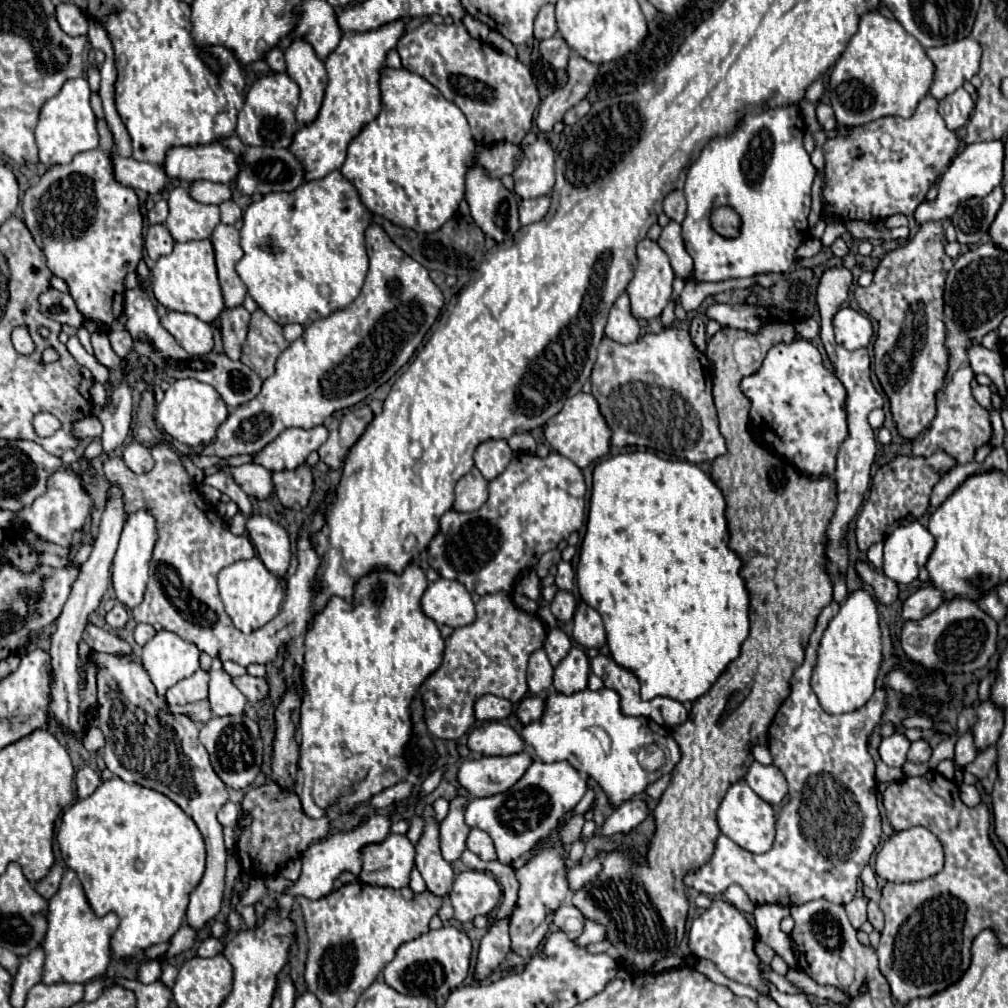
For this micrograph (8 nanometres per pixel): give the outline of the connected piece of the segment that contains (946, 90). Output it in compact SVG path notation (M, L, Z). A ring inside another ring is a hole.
M962 38L946 46L928 48L926 54L936 66L930 94L938 100L952 94L978 72L982 48L974 38Z

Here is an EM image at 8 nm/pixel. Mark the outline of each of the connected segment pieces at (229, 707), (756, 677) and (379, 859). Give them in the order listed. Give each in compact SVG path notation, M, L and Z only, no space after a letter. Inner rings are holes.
M220 660L212 662L210 670L210 710L216 716L242 714L246 706L246 696L232 684L232 678L222 670Z
M770 324L770 326L764 326L760 334L748 334L748 332L744 332L744 330L736 330L736 328L728 328L728 326L726 326L726 328L722 328L720 332L716 332L716 334L712 336L712 340L708 342L706 356L708 356L708 360L712 360L712 364L714 364L714 402L716 402L716 410L718 410L720 432L722 432L722 436L724 436L724 440L726 440L726 448L728 448L728 452L726 452L724 456L718 456L718 458L712 462L712 480L716 482L716 486L722 490L722 494L724 494L724 498L726 498L726 520L728 520L728 528L730 528L730 548L732 548L732 550L742 558L742 562L744 562L742 576L744 576L746 586L748 586L748 592L750 592L750 636L744 640L744 644L742 644L742 652L740 652L738 660L730 662L728 668L726 668L726 672L716 680L716 684L710 688L710 692L704 694L702 698L698 698L698 700L694 702L688 720L672 730L672 736L674 736L674 740L676 740L678 746L680 746L682 760L680 760L680 762L676 764L676 768L672 770L670 786L666 788L666 792L662 794L658 806L654 808L654 816L656 816L656 834L654 834L654 840L652 840L652 848L648 850L648 864L638 864L638 866L636 866L636 864L630 864L626 852L616 852L616 850L614 850L614 852L610 852L610 854L604 858L604 862L602 862L604 868L602 868L600 876L598 876L592 884L588 884L588 886L584 886L580 892L576 892L574 898L572 898L572 904L574 904L574 906L576 906L586 918L598 920L600 924L606 926L608 940L620 950L622 960L628 962L628 964L632 964L632 966L628 966L632 972L644 972L652 962L656 962L656 960L660 960L660 958L666 958L666 956L674 954L674 952L676 952L676 945L679 945L683 940L686 934L685 923L688 913L688 900L685 894L686 886L682 884L682 876L684 876L686 872L690 872L690 870L698 870L702 864L706 864L706 862L710 860L710 854L714 854L714 842L716 842L718 836L720 836L720 828L718 828L718 822L716 822L716 810L718 810L718 806L720 806L720 802L722 802L726 790L728 790L734 782L740 782L740 780L746 776L746 770L748 770L750 764L754 762L752 756L750 756L752 748L754 748L756 744L760 744L760 746L766 746L766 744L768 744L768 726L770 726L774 714L778 712L778 706L780 706L780 704L788 698L788 694L790 694L790 678L792 678L792 672L794 672L794 668L798 668L798 666L802 664L802 660L804 660L804 648L806 648L808 638L810 638L810 634L812 634L812 630L814 630L814 626L816 626L816 618L818 618L820 610L832 602L832 592L834 592L834 590L832 590L832 578L828 576L828 570L826 570L826 568L828 568L828 560L826 560L826 546L828 546L828 542L826 542L826 530L828 530L828 526L830 526L830 520L832 520L832 516L834 516L836 502L838 502L836 482L834 482L830 476L810 478L810 476L802 474L800 470L796 470L796 466L794 466L792 462L788 462L786 458L782 458L780 454L776 454L776 452L764 448L764 446L762 446L762 444L750 434L750 430L748 430L750 398L746 398L746 394L742 394L742 390L740 390L740 386L738 386L738 382L740 382L746 374L754 374L754 370L760 370L760 366L762 366L762 358L766 358L770 346L776 346L776 344L790 344L790 342L794 342L794 340L796 340L796 330L794 330L792 324ZM738 338L752 338L752 340L758 344L758 358L756 358L756 364L740 366L740 364L736 362L736 358L734 358L734 342L736 342Z
M390 834L382 844L372 844L362 850L360 880L372 886L388 886L400 890L410 884L412 868L414 868L414 844L404 834Z

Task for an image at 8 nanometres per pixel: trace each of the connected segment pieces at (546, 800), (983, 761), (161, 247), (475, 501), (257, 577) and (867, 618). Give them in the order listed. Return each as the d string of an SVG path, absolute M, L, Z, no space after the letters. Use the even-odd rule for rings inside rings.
M534 760L526 774L508 792L488 798L474 798L466 808L466 824L470 828L488 832L498 860L502 864L510 864L540 840L552 836L558 828L558 822L582 800L586 788L586 780L568 762L544 764L542 760Z
M990 746L982 754L978 754L976 760L966 766L966 770L972 772L974 776L978 776L982 790L986 794L990 794L992 786L998 778L998 774L996 774L996 746Z
M156 224L156 226L150 226L148 228L148 234L144 238L144 246L146 246L148 256L152 260L158 260L160 256L166 256L166 254L172 252L174 240L172 240L172 236L166 230L164 224Z
M472 468L456 484L454 510L458 510L458 512L478 510L478 506L486 504L486 498L488 498L488 482L476 468Z
M258 556L222 568L218 574L218 590L226 606L226 614L244 634L250 634L252 630L262 628L266 622L270 622L280 612L284 602L284 588L280 584L280 578L272 574Z
M864 590L852 592L840 604L840 612L830 620L820 640L816 666L812 672L812 690L828 714L844 714L862 708L874 694L876 676L882 660L882 640L876 602Z

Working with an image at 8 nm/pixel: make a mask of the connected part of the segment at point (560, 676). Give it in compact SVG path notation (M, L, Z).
M572 648L554 668L554 688L560 694L574 694L588 686L590 660L582 648Z

